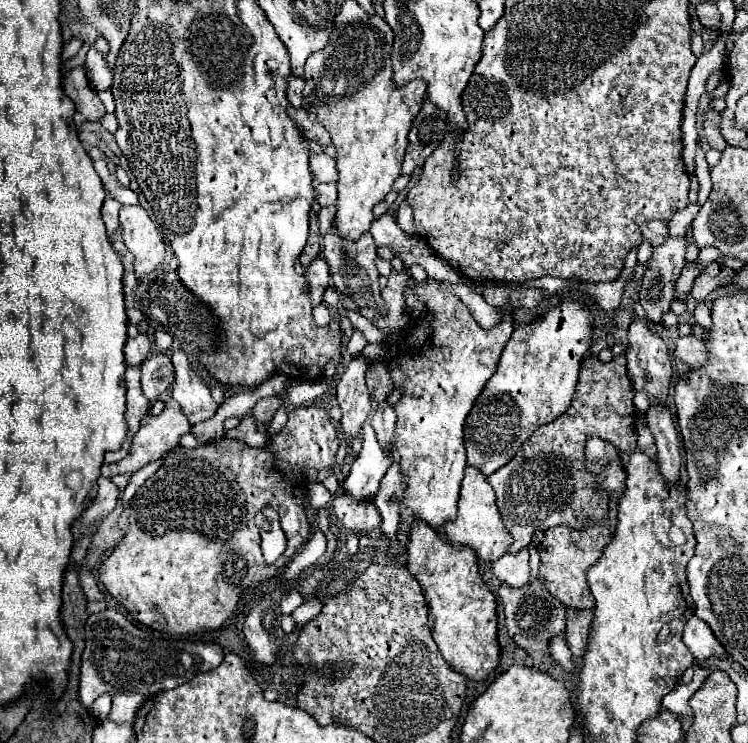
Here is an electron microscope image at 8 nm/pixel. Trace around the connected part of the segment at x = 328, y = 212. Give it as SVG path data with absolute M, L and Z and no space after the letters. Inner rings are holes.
M334 206L322 208L322 210L318 212L318 222L320 222L320 234L322 234L322 236L328 232L330 224L332 224L332 220L334 220L334 212L336 212Z

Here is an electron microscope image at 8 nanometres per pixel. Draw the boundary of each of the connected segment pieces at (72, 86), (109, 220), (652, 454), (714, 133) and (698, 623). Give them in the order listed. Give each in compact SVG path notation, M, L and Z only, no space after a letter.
M78 66L70 72L66 72L62 78L62 88L64 88L64 94L74 102L78 114L82 114L88 122L102 120L102 116L106 114L106 108L100 102L94 88L90 86L84 66Z
M106 196L104 206L102 206L102 220L106 224L108 234L114 234L114 230L118 228L118 210L120 210L120 206L122 204L118 204L114 198Z
M636 422L636 432L638 432L638 450L642 450L650 460L656 460L656 446L654 446L654 436L650 430L646 430L646 424Z
M706 110L702 126L704 126L702 134L704 134L706 142L710 144L710 148L716 148L722 152L728 146L728 142L722 138L722 132L720 132L720 114L714 110Z
M692 616L684 626L684 644L694 654L696 660L706 660L710 656L724 656L724 646L714 638L710 626L702 622L698 616Z

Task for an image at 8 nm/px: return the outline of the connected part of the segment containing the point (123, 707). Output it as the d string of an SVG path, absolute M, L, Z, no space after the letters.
M116 694L110 720L122 724L122 722L134 722L138 708L144 704L142 694Z

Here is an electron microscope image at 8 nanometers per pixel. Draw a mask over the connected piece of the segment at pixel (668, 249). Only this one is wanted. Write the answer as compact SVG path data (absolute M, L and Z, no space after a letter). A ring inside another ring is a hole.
M668 236L666 242L654 248L652 260L646 262L646 272L640 286L640 304L650 324L660 324L674 300L674 284L684 268L686 240Z

